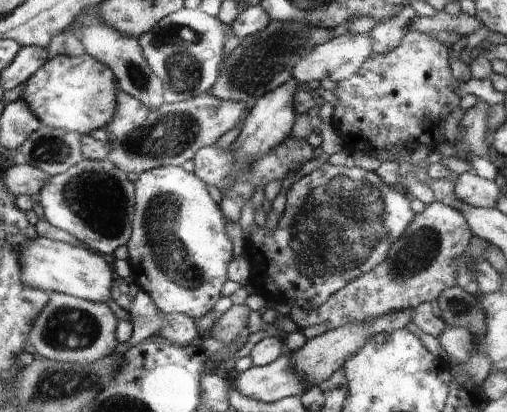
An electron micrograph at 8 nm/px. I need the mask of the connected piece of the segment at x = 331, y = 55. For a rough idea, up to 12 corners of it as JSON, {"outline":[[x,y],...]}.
{"outline":[[350,31],[317,45],[293,68],[299,85],[354,76],[373,53]]}

